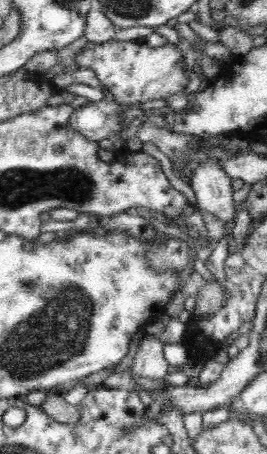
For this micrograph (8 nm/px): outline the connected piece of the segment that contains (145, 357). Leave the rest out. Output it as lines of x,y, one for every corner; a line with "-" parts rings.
145,333
135,353
132,374
150,380
163,380
169,369
163,346
164,343
160,339

